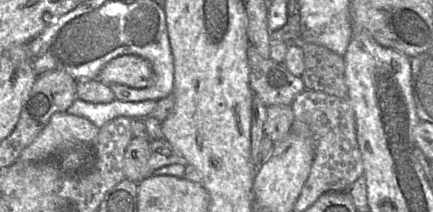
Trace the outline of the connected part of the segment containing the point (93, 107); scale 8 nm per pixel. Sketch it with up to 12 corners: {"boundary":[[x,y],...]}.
{"boundary":[[76,99],[68,113],[99,129],[117,117],[144,119],[157,101],[90,103]]}

